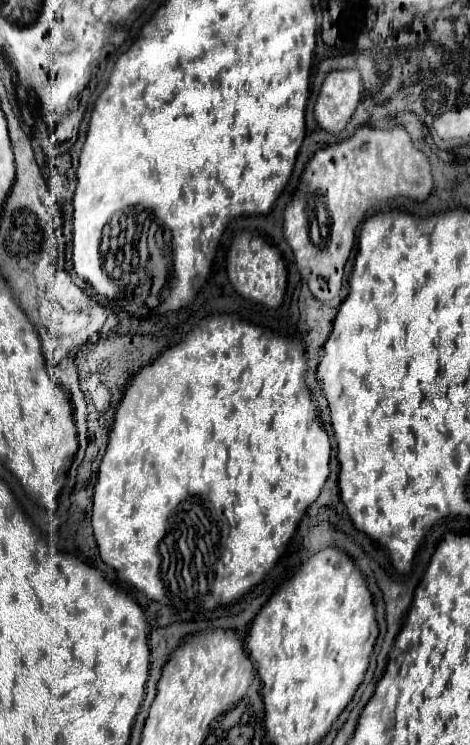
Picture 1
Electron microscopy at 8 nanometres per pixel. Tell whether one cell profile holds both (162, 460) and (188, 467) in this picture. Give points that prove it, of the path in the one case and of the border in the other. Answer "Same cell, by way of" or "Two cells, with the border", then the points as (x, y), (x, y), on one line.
Same cell, by way of (166, 459)

